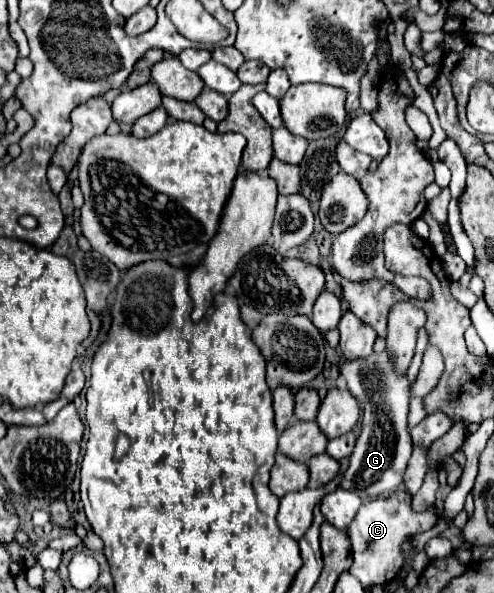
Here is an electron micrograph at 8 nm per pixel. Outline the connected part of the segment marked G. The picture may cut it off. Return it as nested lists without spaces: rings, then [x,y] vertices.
[[[385,351],[371,353],[367,359],[359,361],[345,361],[341,375],[347,389],[363,403],[363,431],[339,487],[353,491],[359,497],[375,497],[385,491],[395,491],[403,483],[403,473],[411,457],[411,435],[407,429],[411,383],[405,375],[395,375]]]

